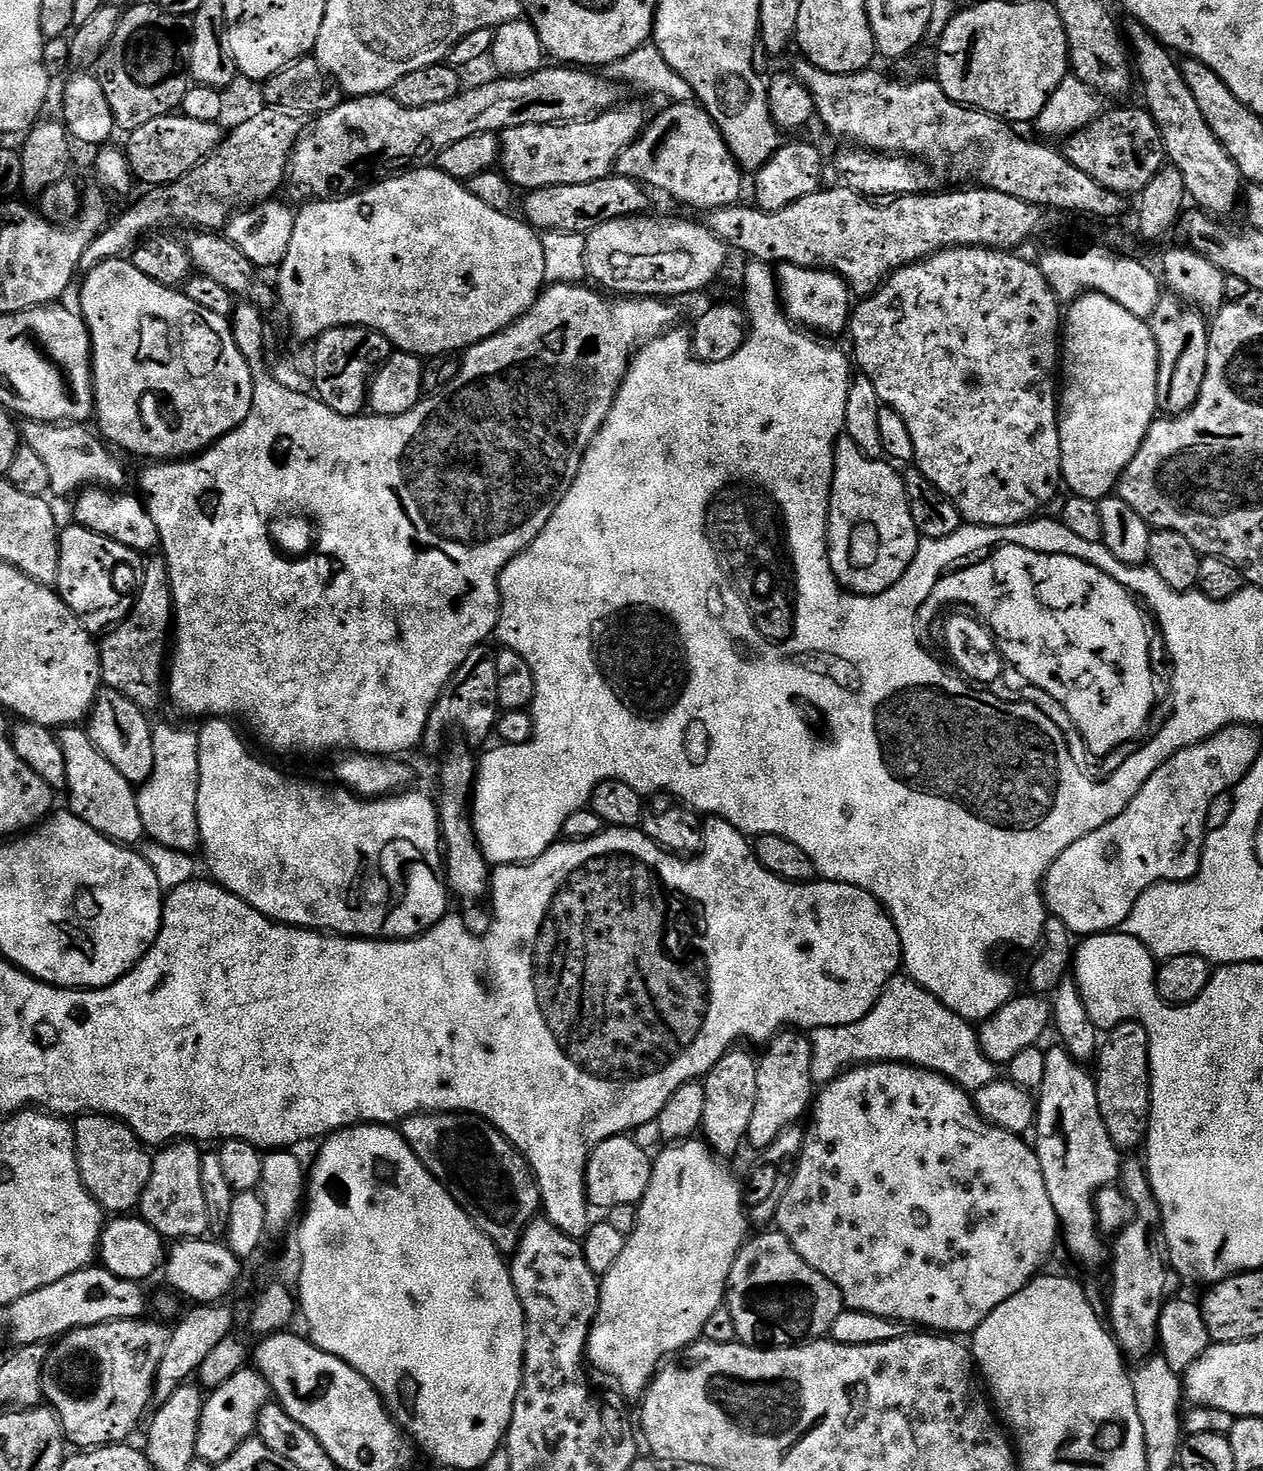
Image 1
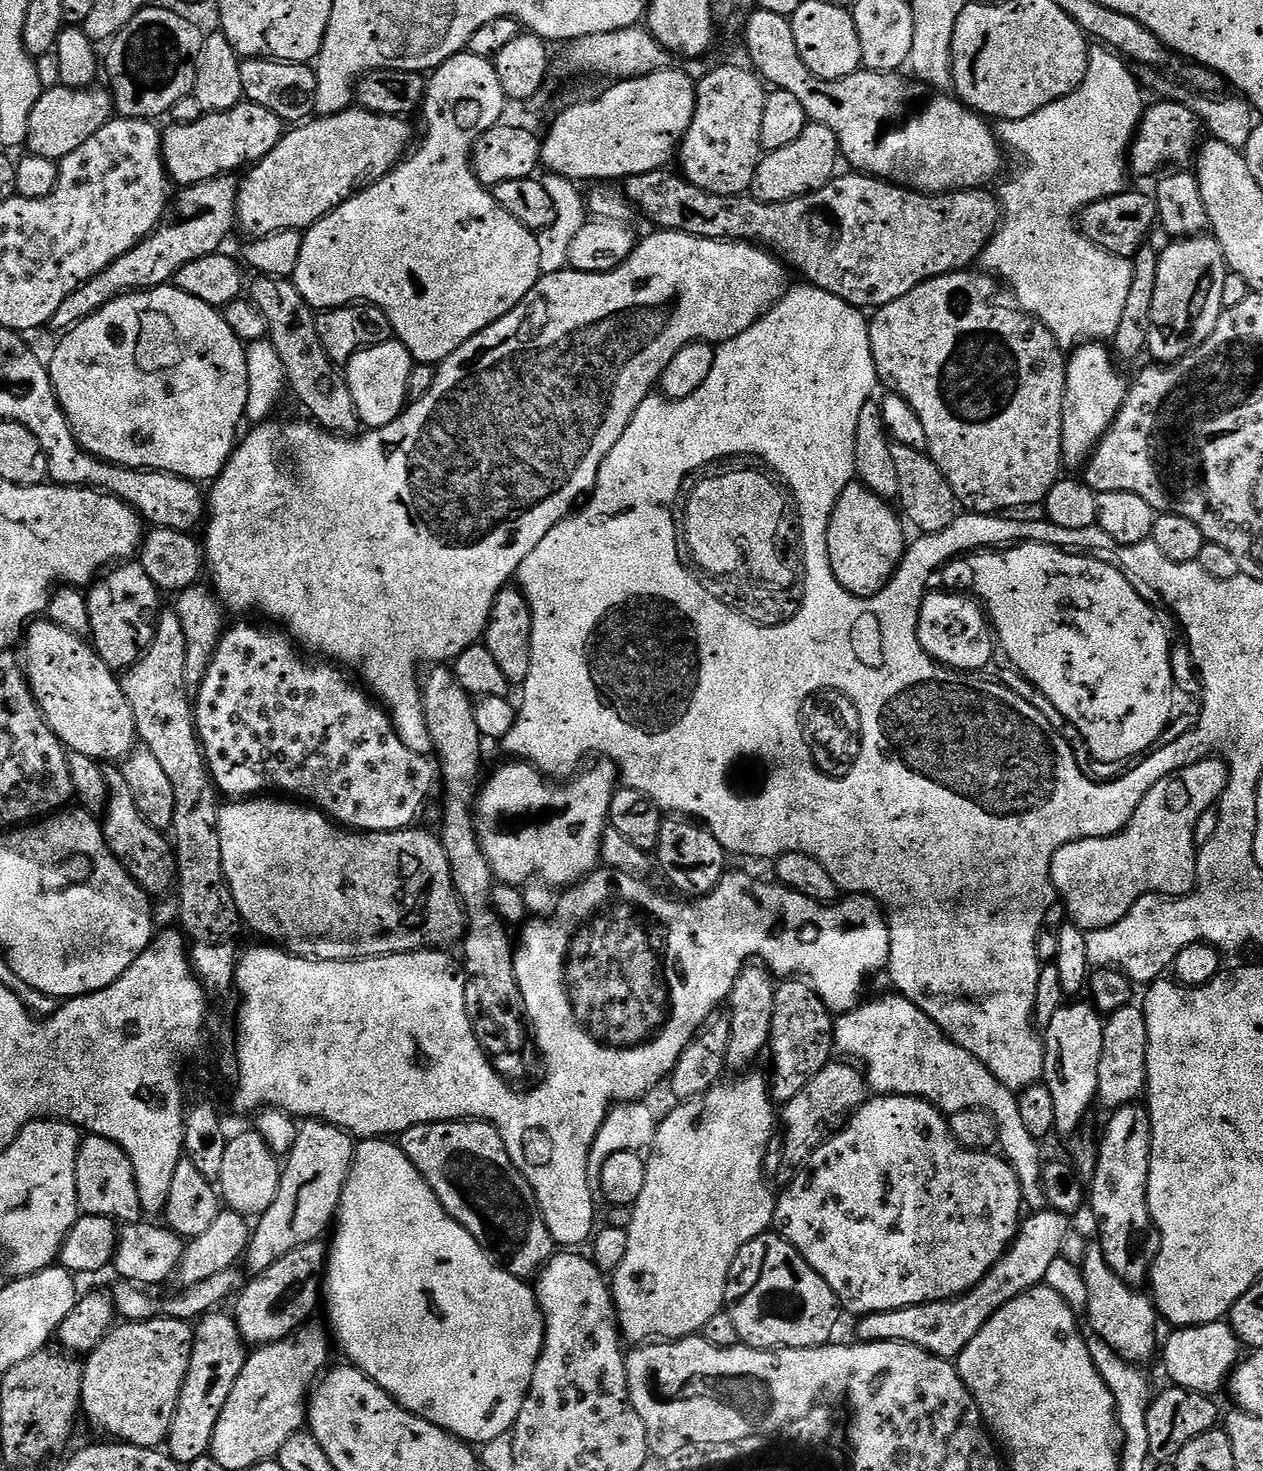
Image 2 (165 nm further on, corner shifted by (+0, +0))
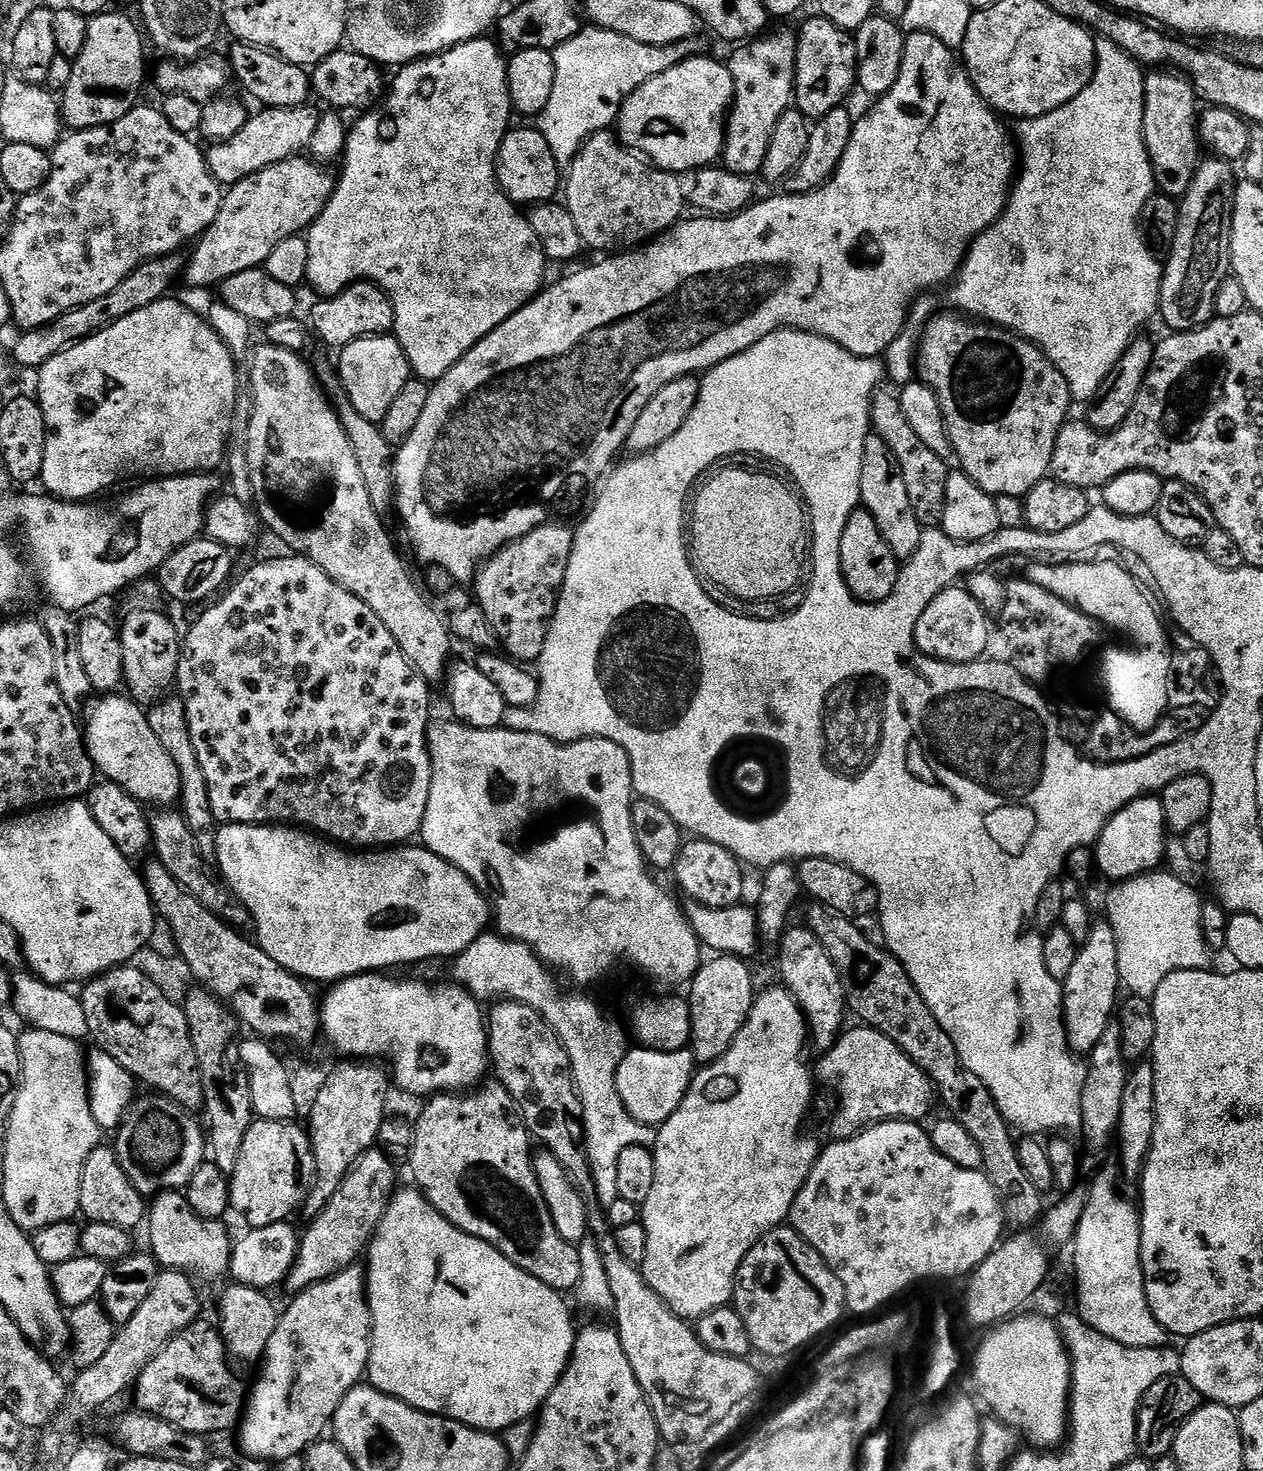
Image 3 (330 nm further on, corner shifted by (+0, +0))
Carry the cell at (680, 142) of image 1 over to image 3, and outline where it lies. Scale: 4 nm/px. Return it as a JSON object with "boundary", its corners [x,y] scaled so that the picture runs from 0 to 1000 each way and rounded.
{"boundary":[[[618,22],[615,24],[607,24],[584,32],[586,33],[580,37],[580,41],[576,41],[580,64],[573,88],[572,111],[582,120],[595,121],[602,118],[610,99],[610,91],[613,91],[616,80],[629,71],[631,22]]]}

